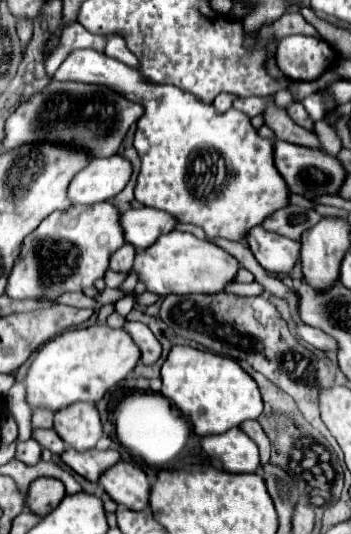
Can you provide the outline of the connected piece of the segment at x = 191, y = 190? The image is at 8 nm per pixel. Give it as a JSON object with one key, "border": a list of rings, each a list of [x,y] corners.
{"border":[[[72,50],[58,68],[58,72],[52,76],[52,80],[106,86],[144,108],[134,138],[134,148],[138,150],[142,160],[142,168],[134,188],[136,200],[140,204],[156,210],[166,210],[168,214],[176,216],[178,222],[204,228],[208,240],[226,238],[232,242],[240,242],[244,232],[248,232],[256,224],[262,224],[276,210],[288,206],[286,182],[274,166],[274,140],[260,138],[244,112],[230,108],[228,112],[220,114],[212,104],[200,102],[190,92],[182,92],[180,88],[168,84],[154,84],[134,68],[96,50]]]}

